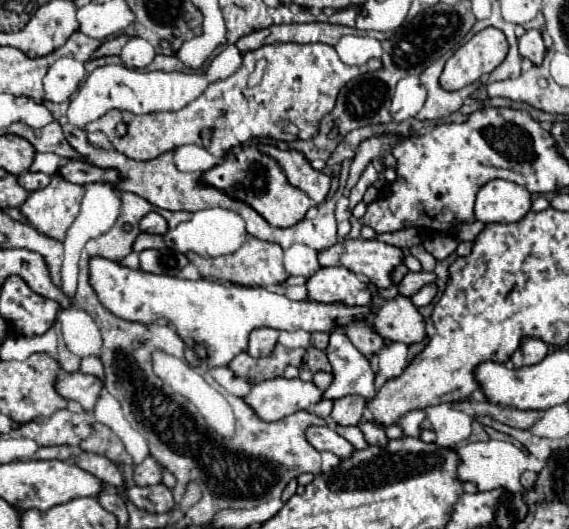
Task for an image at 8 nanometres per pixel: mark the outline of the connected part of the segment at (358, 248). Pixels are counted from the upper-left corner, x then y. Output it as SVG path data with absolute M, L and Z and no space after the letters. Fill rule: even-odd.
M344 239L318 253L320 267L346 267L370 275L378 287L390 287L390 271L402 263L402 249L378 239Z

